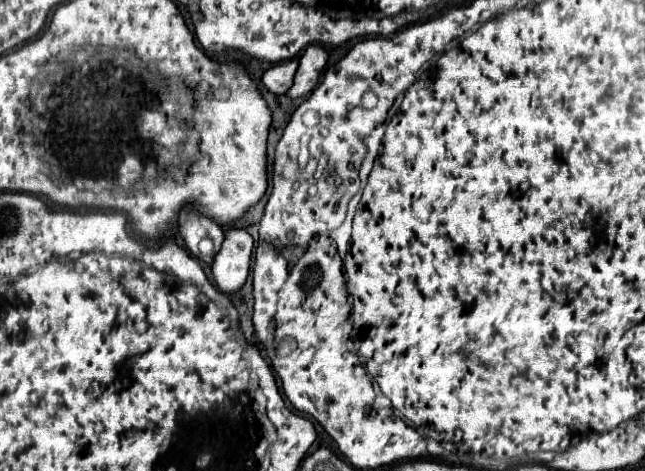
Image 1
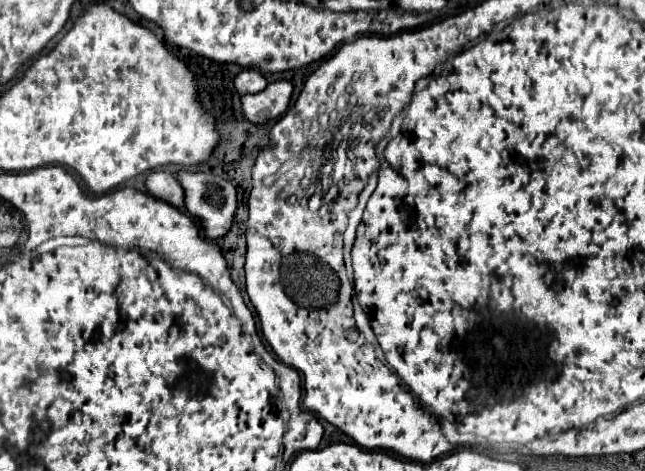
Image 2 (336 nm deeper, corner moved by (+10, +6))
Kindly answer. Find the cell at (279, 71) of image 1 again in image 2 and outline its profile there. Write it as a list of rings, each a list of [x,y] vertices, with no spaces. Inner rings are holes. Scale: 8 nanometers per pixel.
[[[242,69],[236,77],[234,77],[234,87],[240,95],[248,95],[248,93],[260,93],[264,87],[268,85],[268,81],[264,79],[264,75],[260,71],[252,71],[252,69]]]

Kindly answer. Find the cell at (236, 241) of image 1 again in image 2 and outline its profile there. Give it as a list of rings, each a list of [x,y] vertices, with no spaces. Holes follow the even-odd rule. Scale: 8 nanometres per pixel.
[[[176,171],[178,183],[184,187],[184,197],[186,197],[186,209],[192,217],[196,217],[208,239],[218,239],[228,233],[232,219],[236,215],[236,189],[230,181],[216,177],[212,173],[204,171]]]

